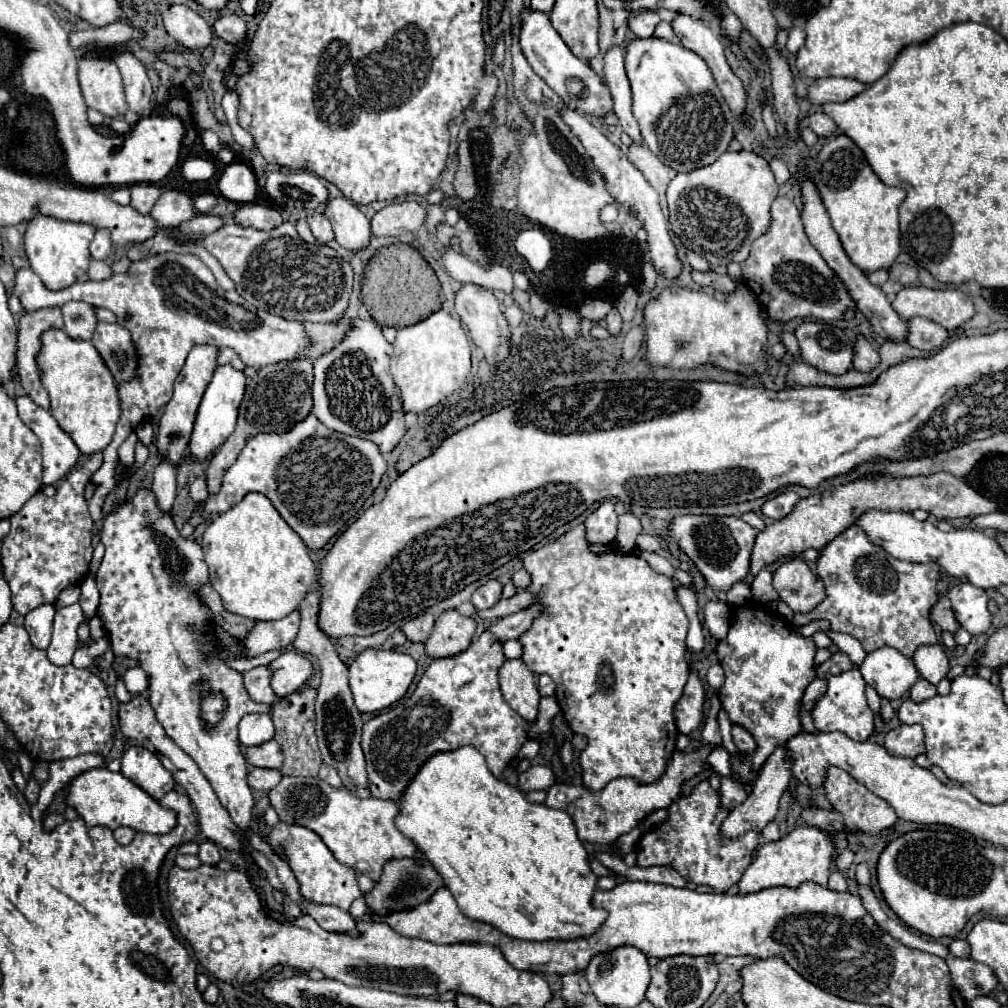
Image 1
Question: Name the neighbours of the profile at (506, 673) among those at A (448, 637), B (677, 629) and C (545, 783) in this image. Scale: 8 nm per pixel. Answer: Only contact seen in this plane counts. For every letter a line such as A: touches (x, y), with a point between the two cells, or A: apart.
A: apart
B: touches (528, 667)
C: apart

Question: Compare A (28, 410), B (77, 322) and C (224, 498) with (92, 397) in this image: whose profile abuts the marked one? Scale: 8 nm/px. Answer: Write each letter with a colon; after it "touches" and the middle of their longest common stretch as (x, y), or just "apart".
A: touches (65, 431)
B: touches (72, 337)
C: apart

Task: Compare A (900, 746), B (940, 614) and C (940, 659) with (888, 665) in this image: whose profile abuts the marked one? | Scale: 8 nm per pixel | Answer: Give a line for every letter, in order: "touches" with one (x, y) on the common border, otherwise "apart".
A: apart
B: apart
C: touches (915, 667)

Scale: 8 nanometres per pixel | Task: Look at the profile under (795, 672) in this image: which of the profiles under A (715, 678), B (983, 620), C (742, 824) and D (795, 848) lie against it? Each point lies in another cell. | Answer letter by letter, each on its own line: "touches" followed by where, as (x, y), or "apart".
A: touches (723, 673)
B: apart
C: touches (766, 759)
D: apart

